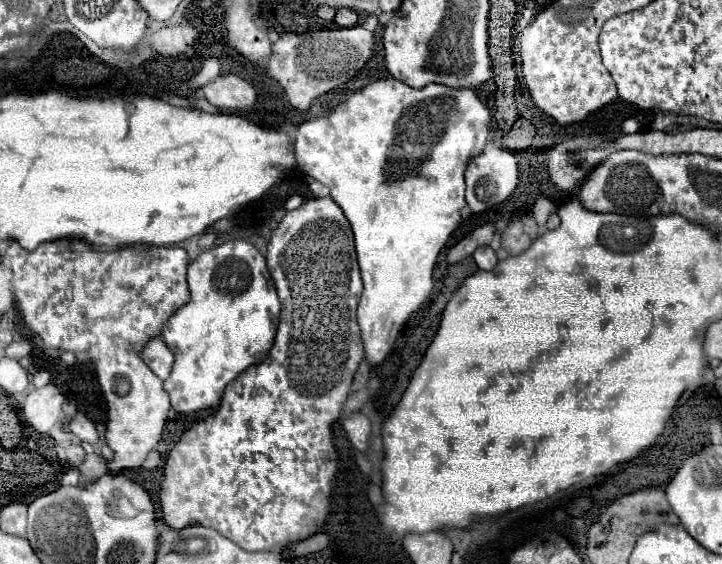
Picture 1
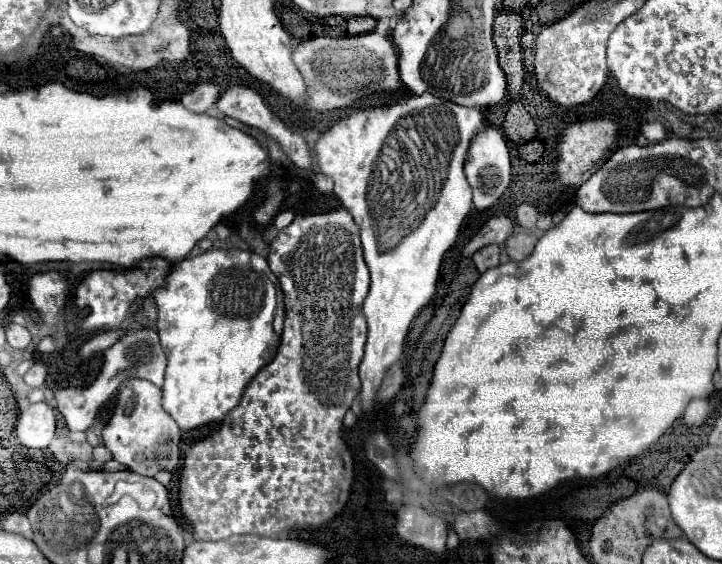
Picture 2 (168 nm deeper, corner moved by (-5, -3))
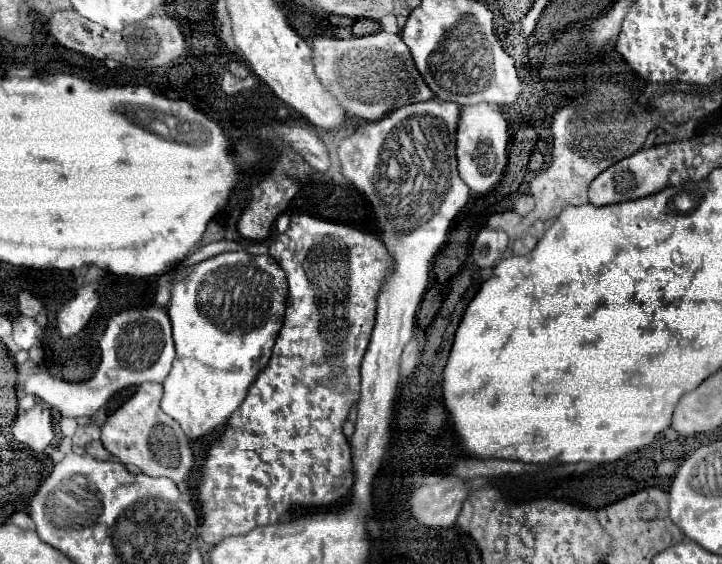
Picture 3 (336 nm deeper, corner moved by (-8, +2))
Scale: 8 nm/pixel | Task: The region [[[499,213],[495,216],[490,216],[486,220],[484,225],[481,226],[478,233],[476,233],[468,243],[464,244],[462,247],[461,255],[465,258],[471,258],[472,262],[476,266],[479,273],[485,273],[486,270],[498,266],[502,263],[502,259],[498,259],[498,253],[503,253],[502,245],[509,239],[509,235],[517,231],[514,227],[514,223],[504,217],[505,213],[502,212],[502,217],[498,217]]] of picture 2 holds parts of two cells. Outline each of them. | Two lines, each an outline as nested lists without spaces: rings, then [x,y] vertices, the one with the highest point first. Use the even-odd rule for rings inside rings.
[[[502,212],[502,217],[498,217],[498,215],[499,213],[495,215],[496,217],[490,216],[481,226],[478,233],[468,243],[464,244],[461,251],[461,255],[464,258],[471,258],[476,251],[490,244],[502,247],[503,243],[509,239],[509,235],[517,231],[514,223],[508,217],[504,217],[504,212]]]
[[[490,244],[472,255],[471,260],[474,262],[479,273],[485,273],[486,270],[498,266],[502,259],[498,259],[498,253],[503,253],[502,247]]]

